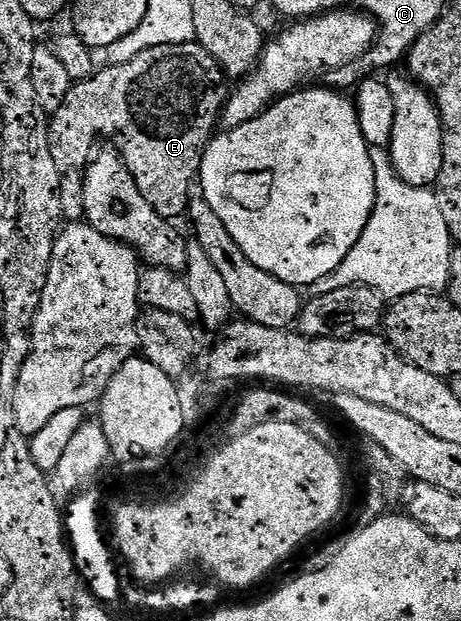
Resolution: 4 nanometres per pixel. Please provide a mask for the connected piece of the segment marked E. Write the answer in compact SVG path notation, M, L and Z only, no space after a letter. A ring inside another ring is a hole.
M186 42L185 44L161 44L157 48L149 48L145 52L141 52L141 56L133 56L133 60L129 60L125 64L117 64L116 66L112 66L110 64L104 65L103 67L96 69L95 73L91 75L91 77L87 78L84 82L76 82L72 85L71 90L65 96L65 100L61 104L61 108L57 108L50 115L49 121L47 123L47 131L49 132L49 152L53 152L53 164L57 164L57 172L61 178L61 188L59 191L61 192L61 206L64 212L64 217L69 220L77 220L80 219L83 215L84 208L84 173L87 170L87 164L89 159L92 157L93 149L91 150L91 145L95 142L95 130L99 134L104 134L107 138L115 138L115 143L113 143L114 149L117 151L120 158L123 159L123 163L125 164L125 168L129 168L129 176L133 176L133 180L137 184L137 188L141 191L141 196L145 196L145 200L149 200L149 208L153 208L153 212L157 212L161 217L166 218L168 220L176 220L175 218L179 218L188 213L189 210L189 199L192 197L191 194L191 186L193 190L193 183L199 177L199 169L201 168L201 164L203 163L203 154L207 151L207 143L211 141L213 135L216 133L217 127L221 122L221 115L223 113L223 103L225 101L225 89L223 90L223 82L225 83L225 75L223 70L217 64L217 60L213 60L213 56L209 56L209 52L205 52L205 48L201 48L198 42Z

